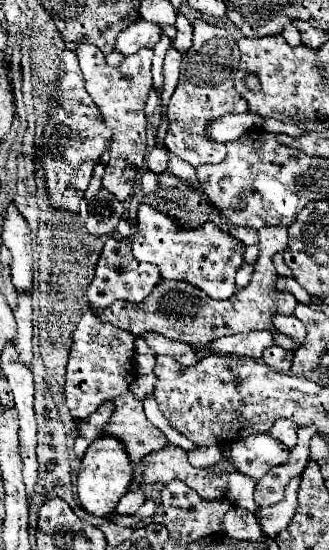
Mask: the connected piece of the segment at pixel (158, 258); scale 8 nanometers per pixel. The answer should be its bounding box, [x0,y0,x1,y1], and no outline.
[131,207,245,299]

